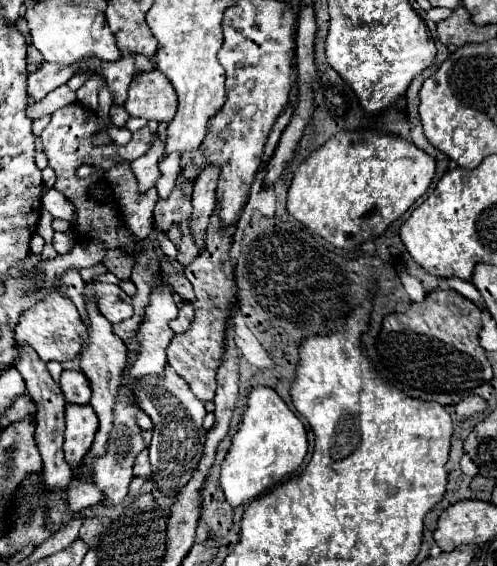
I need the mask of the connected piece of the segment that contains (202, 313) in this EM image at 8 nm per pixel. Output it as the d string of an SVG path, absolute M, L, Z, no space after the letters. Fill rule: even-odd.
M215 206L209 226L207 226L207 236L205 236L205 250L191 266L185 268L187 280L193 284L195 290L195 300L191 302L195 312L195 320L191 328L185 334L175 334L169 348L167 348L167 358L169 364L177 370L179 376L183 376L189 384L195 396L199 396L201 401L209 402L215 398L217 390L217 368L221 366L223 354L225 354L225 332L227 332L227 320L231 318L231 306L239 300L239 286L235 282L235 270L231 262L231 246L233 246L233 236L237 230L239 216L231 226L223 226L219 218L219 208Z

